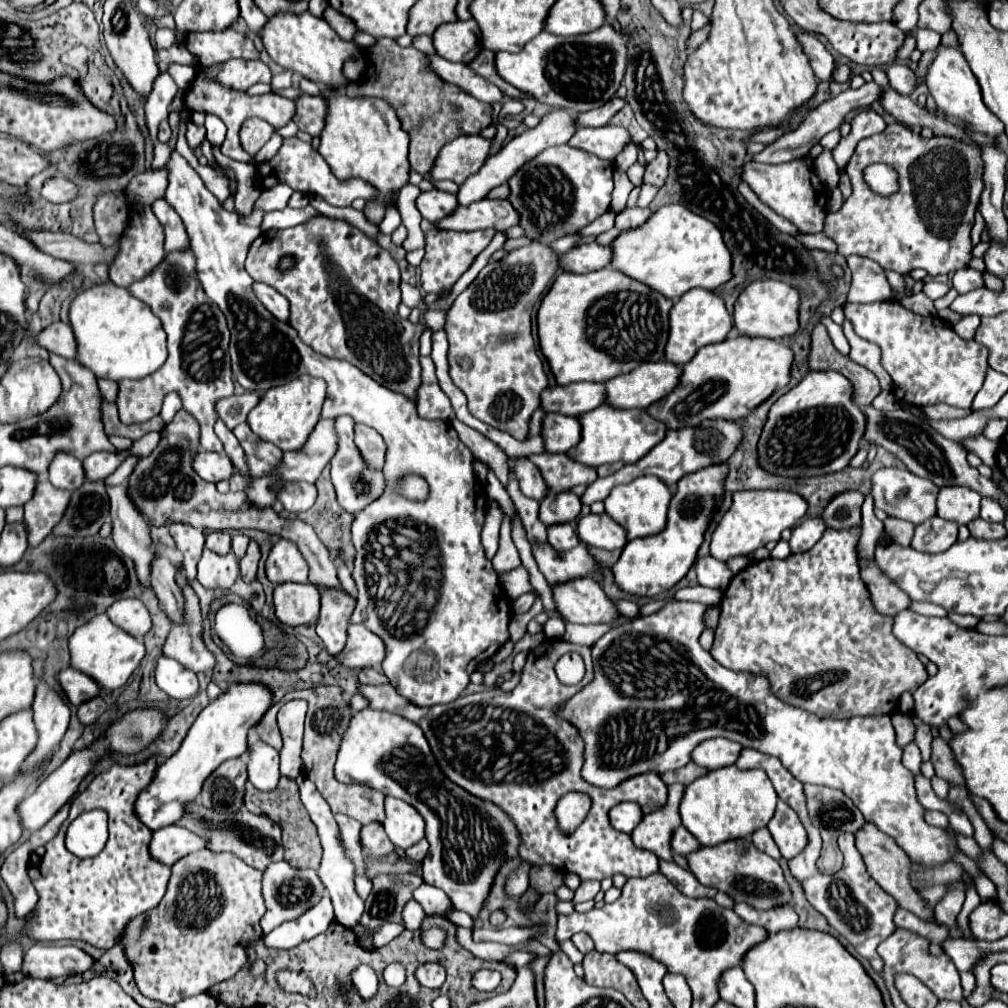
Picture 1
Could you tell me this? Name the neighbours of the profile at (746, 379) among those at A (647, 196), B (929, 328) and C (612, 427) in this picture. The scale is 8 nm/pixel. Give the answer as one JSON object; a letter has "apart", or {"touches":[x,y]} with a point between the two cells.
{"A":"apart","B":"apart","C":{"touches":[656,418]}}

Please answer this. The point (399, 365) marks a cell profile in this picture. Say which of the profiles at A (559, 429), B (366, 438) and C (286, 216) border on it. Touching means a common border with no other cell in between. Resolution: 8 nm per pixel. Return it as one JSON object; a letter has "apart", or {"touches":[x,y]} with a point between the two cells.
{"A":"apart","B":"apart","C":{"touches":[291,226]}}

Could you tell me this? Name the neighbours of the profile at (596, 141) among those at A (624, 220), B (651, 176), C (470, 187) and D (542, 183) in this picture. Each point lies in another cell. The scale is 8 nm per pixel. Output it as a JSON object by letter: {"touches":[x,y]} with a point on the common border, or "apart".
{"A":"apart","B":"apart","C":{"touches":[572,135]},"D":{"touches":[589,153]}}

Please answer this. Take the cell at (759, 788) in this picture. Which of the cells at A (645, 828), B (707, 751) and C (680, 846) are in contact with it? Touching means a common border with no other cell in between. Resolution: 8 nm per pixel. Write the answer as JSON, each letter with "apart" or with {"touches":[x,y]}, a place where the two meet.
{"A":{"touches":[679,806]},"B":{"touches":[720,767]},"C":{"touches":[691,833]}}

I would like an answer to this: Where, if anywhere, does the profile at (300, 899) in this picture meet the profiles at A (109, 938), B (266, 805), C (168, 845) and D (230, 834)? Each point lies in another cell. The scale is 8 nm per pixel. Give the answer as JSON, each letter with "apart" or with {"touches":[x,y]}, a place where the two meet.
{"A":"apart","B":{"touches":[297,868]},"C":"apart","D":{"touches":[272,863]}}

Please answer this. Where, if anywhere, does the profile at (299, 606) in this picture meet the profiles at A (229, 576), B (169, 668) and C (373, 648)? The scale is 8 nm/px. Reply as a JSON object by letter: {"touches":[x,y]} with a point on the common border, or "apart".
{"A":"apart","B":"apart","C":"apart"}

